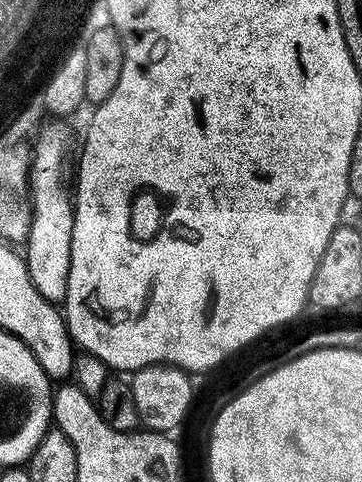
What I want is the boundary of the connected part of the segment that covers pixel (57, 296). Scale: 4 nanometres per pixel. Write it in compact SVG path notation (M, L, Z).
M51 119L48 120L49 123L44 123L38 128L36 132L35 138L35 145L33 144L31 149L31 156L30 156L30 169L29 169L29 190L30 190L30 203L33 207L33 215L31 221L31 229L28 231L28 237L23 247L23 258L25 264L27 265L28 269L28 276L31 277L31 281L34 282L35 289L38 290L43 297L46 297L49 301L55 304L62 304L66 297L67 291L67 277L70 276L70 259L71 259L71 233L74 229L74 215L73 215L73 197L69 188L67 189L67 185L65 183L65 167L67 165L67 152L71 147L71 131L70 129L64 124L66 123L64 120L61 119Z

